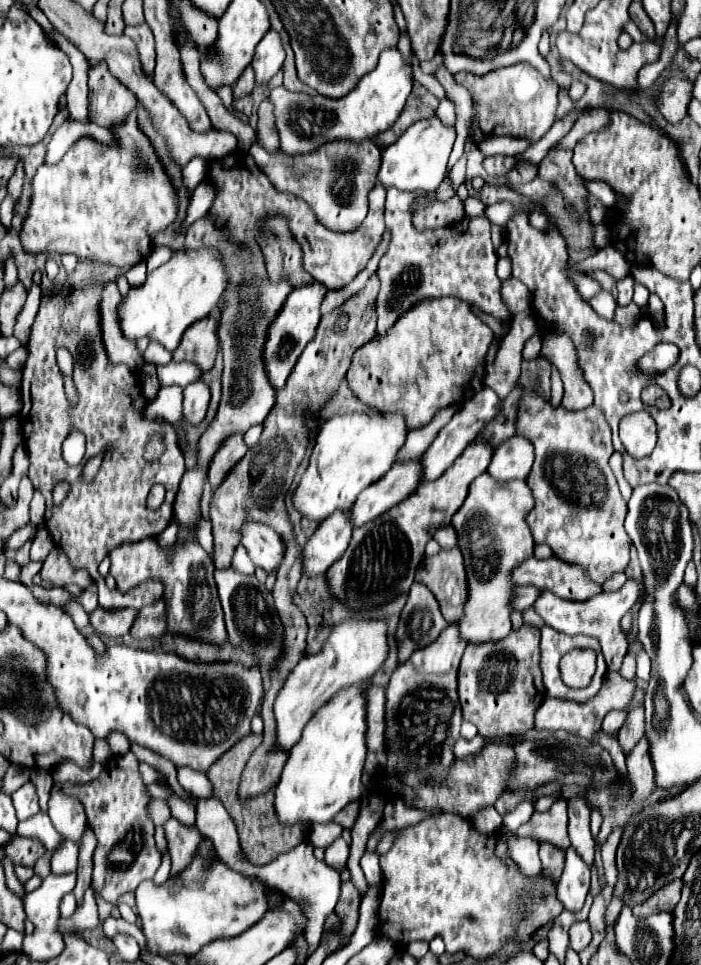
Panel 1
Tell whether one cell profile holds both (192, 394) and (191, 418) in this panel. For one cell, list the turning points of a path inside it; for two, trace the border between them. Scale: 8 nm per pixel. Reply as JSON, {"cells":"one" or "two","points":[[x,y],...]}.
{"cells":"one","points":[[188,408]]}

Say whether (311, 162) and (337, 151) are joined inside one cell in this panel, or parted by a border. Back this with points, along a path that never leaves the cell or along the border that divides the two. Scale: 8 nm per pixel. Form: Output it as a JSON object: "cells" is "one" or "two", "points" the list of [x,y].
{"cells":"one","points":[[317,165]]}

